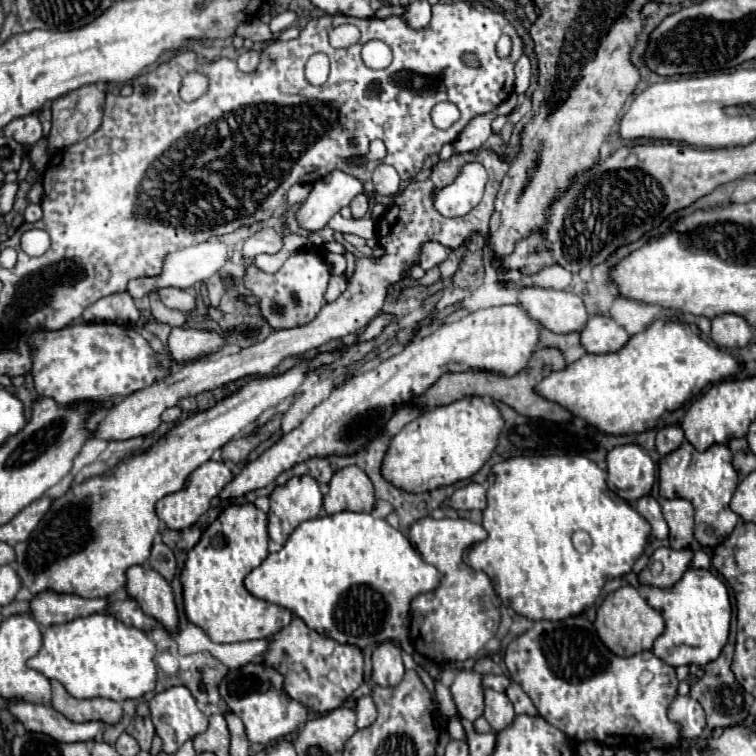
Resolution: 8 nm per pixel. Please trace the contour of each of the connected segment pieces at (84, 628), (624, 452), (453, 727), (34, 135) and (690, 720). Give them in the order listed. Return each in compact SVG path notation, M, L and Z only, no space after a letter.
M100 612L48 626L44 630L44 644L40 652L28 660L28 666L50 680L62 682L74 698L110 698L122 702L128 698L142 698L146 692L154 690L154 654L156 646L148 632L134 626L126 628L110 614Z
M638 444L616 446L608 452L606 464L608 488L628 502L648 494L656 480L656 466Z
M458 716L452 717L448 721L448 733L456 740L466 740L466 732Z
M30 114L18 120L12 120L6 128L4 128L4 136L14 138L16 142L32 148L40 138L42 138L42 124L38 120L38 116Z
M676 696L670 706L670 718L682 726L686 740L698 738L706 726L706 714L702 706L690 696Z

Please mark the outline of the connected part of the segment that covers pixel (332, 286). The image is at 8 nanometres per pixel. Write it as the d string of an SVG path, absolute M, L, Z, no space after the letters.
M332 276L326 288L326 294L324 294L326 302L334 302L344 292L344 286L346 286L346 280L342 276Z

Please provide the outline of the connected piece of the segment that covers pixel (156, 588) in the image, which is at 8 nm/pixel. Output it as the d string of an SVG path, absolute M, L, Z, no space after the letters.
M148 564L132 566L128 570L126 592L130 598L134 598L140 604L144 614L160 622L166 632L178 630L178 612L176 612L172 588Z

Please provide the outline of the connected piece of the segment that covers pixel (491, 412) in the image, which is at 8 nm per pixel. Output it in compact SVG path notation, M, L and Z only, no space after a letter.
M466 396L448 406L428 408L390 440L382 460L382 476L392 486L412 494L466 480L490 458L502 428L504 420L496 406L480 396Z

